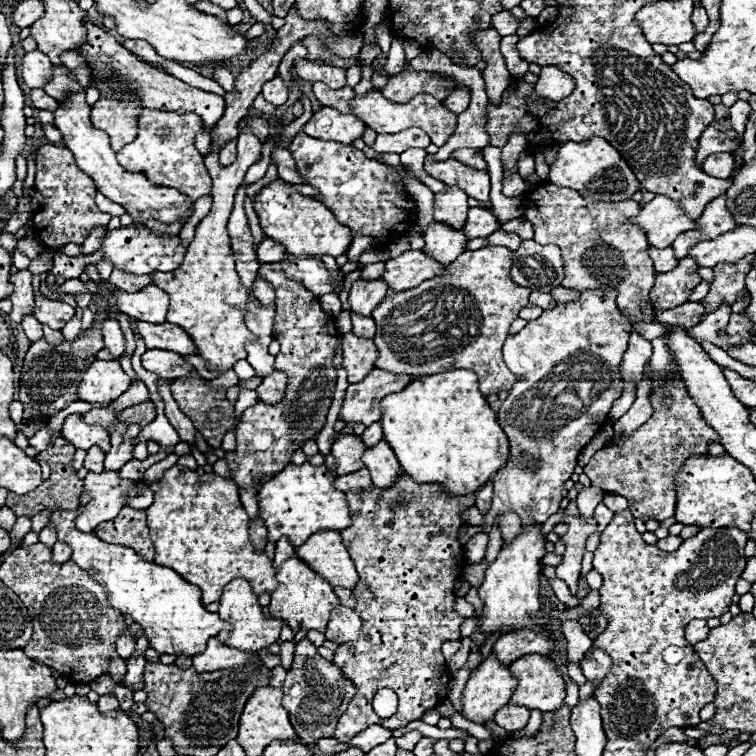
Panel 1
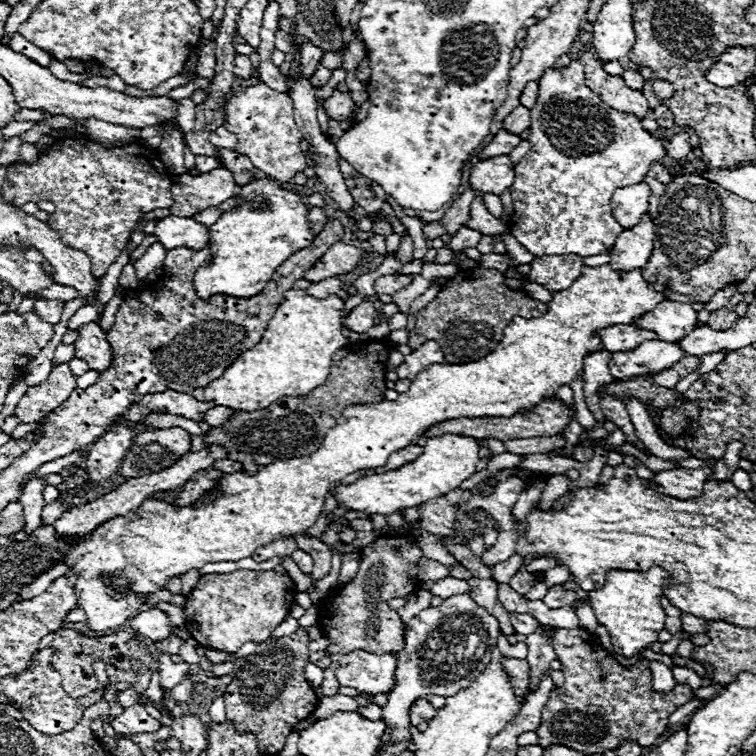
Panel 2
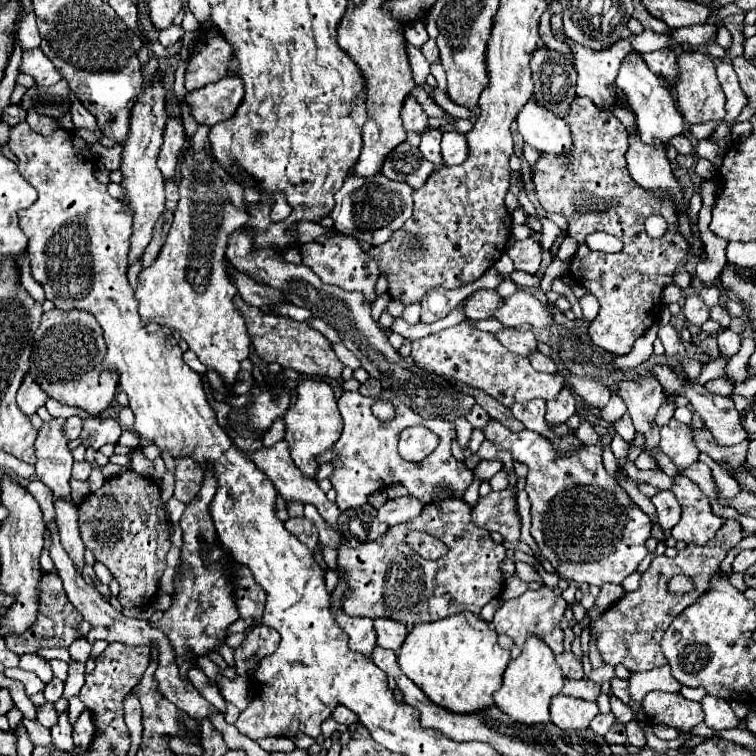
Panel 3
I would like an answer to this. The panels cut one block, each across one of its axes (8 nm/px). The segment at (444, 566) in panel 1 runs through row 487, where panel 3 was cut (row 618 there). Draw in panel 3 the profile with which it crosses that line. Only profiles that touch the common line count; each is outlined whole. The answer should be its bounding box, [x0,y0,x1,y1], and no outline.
[338,500,506,626]

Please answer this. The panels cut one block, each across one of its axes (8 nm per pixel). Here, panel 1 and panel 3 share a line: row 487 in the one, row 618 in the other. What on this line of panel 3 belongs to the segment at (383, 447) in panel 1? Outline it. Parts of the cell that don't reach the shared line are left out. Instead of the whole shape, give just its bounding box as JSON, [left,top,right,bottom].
[374,618,408,652]

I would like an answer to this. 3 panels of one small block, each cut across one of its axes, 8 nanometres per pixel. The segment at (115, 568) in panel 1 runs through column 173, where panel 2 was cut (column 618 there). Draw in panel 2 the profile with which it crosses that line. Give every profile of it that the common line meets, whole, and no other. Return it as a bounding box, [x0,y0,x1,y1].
[590,568,668,658]

